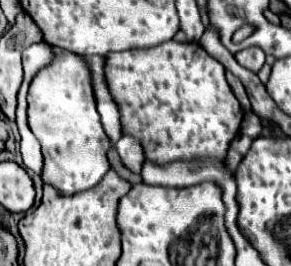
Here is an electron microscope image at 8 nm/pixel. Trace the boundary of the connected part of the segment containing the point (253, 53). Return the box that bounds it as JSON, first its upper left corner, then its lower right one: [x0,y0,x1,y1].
[234,47,266,73]

